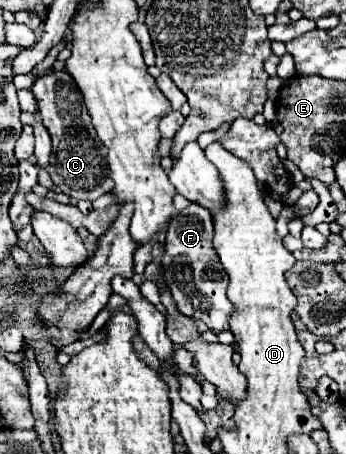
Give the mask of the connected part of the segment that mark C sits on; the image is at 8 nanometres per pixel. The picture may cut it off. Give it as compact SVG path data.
M53 71L35 81L31 87L37 107L41 109L43 125L53 139L51 169L49 175L53 183L69 197L95 201L111 191L111 177L107 169L107 149L99 143L91 117L83 105L83 95L67 71Z

